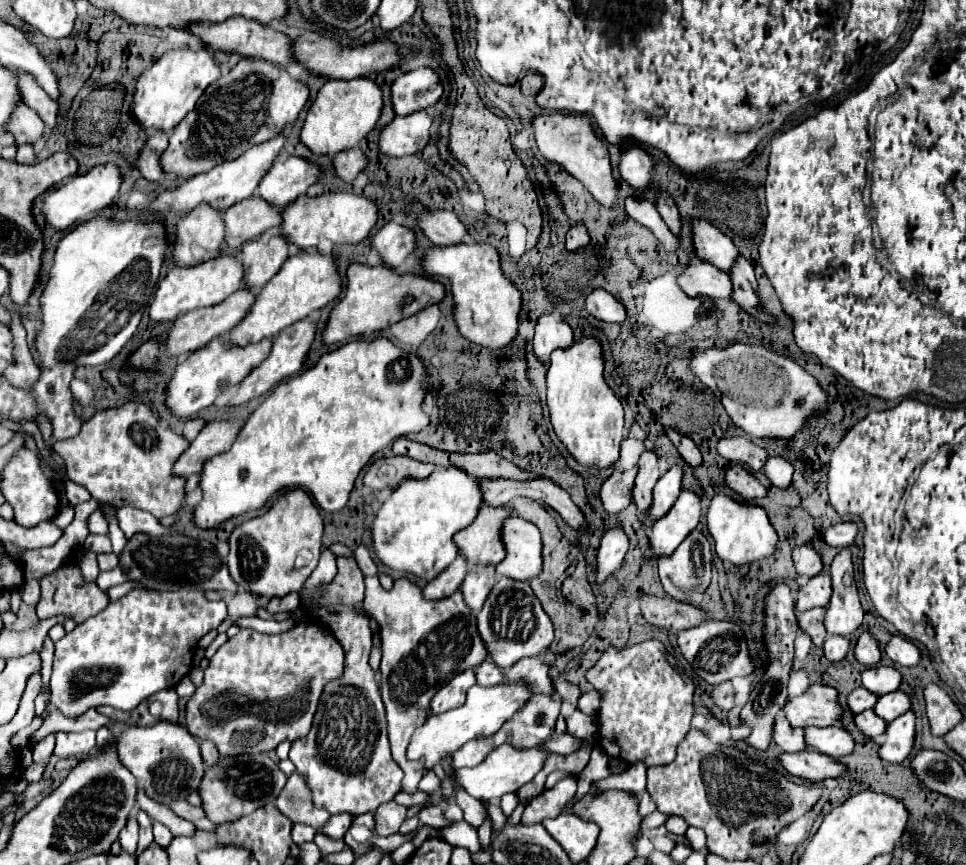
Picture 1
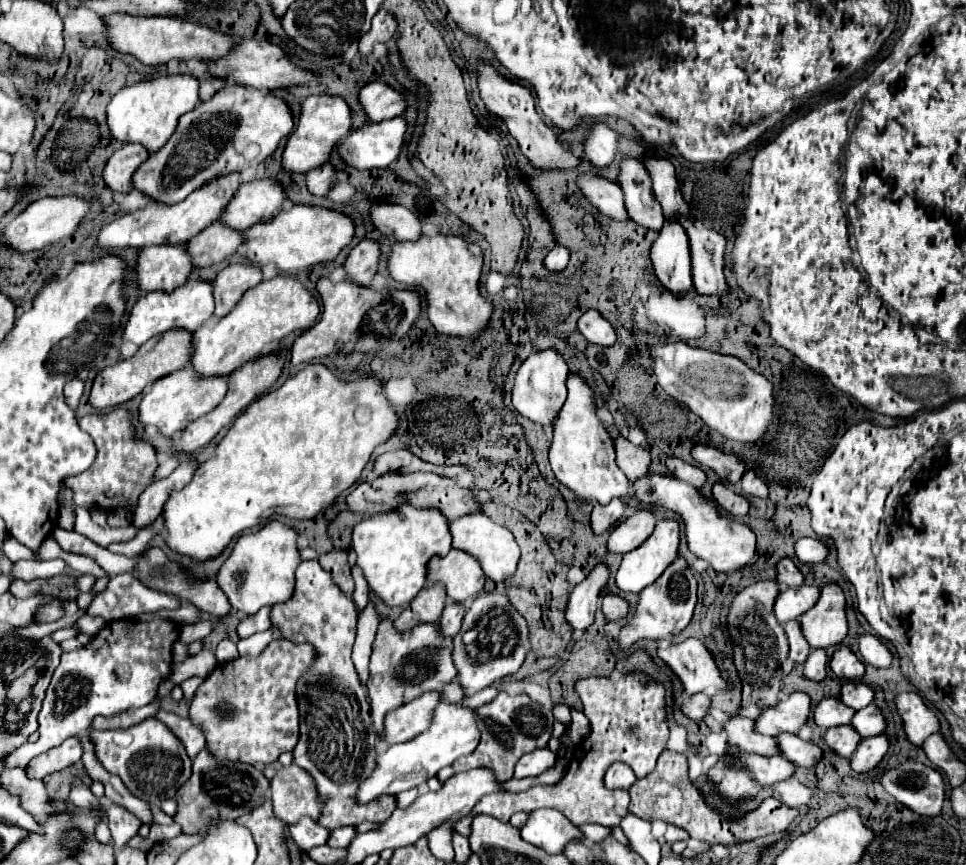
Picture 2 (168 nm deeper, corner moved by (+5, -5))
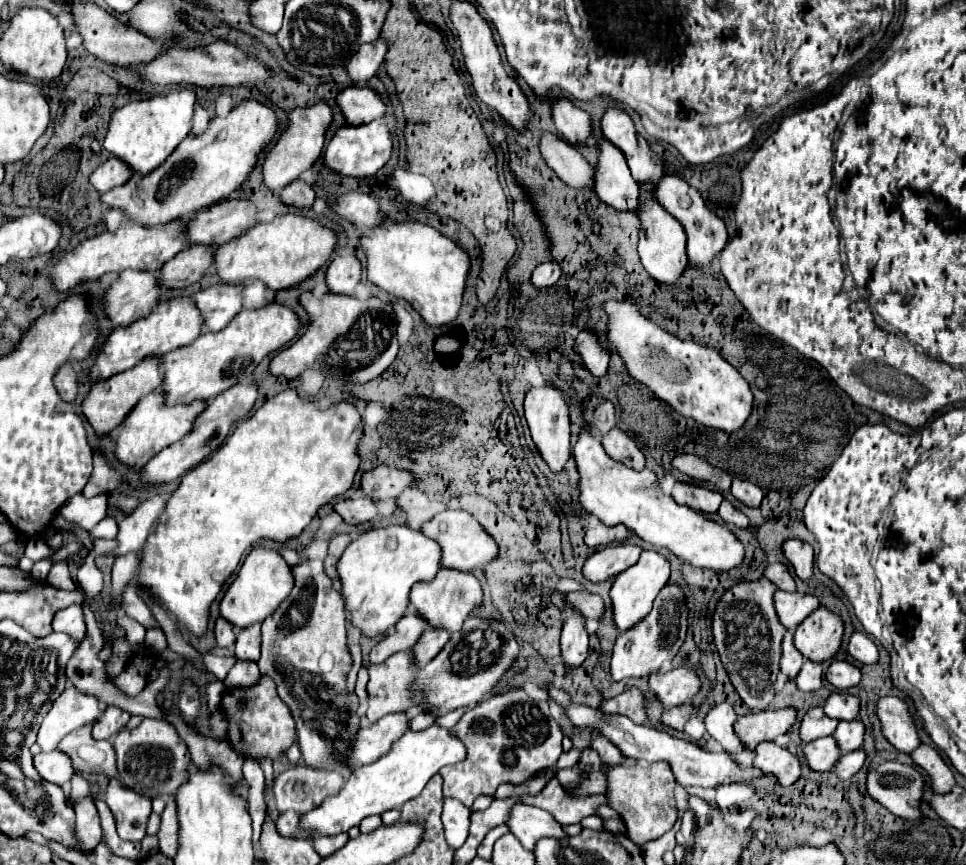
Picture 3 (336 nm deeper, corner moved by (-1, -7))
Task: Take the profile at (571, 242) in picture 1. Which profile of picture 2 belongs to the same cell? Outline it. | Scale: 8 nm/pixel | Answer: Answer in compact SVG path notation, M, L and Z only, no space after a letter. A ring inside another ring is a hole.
M556 245L556 247L554 247L554 249L544 257L544 267L546 267L548 271L558 273L558 271L562 271L562 269L568 265L568 259L570 259L568 249Z

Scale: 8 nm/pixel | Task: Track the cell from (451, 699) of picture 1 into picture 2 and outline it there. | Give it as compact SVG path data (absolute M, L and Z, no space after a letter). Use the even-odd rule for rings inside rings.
M432 691L386 713L382 739L388 745L410 741L430 725L430 713L438 703L440 703L440 693Z

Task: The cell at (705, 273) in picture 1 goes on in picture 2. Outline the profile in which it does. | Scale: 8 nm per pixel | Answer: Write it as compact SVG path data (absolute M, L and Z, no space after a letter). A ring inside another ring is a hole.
M664 219L658 237L650 247L650 259L658 281L680 295L682 291L692 289L690 281L690 247L686 241L686 233L678 221Z

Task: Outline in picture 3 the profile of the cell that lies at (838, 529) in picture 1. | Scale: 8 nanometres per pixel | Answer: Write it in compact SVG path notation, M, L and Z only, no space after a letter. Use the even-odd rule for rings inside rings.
M790 539L782 545L786 559L792 563L796 577L802 581L812 577L812 567L814 567L814 549L798 539Z

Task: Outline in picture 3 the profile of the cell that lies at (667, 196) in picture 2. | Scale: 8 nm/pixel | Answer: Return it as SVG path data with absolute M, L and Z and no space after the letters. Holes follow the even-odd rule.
M608 109L602 117L602 133L604 137L614 143L616 147L620 147L620 151L624 153L628 167L632 171L632 177L638 183L652 183L654 187L658 187L660 179L666 175L666 167L660 155L656 155L646 139L642 139L636 129L632 119L618 109Z

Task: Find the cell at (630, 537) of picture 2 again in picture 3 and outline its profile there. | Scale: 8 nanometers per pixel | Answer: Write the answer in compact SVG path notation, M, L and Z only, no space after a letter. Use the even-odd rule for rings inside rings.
M628 541L614 543L596 551L584 563L584 577L592 583L602 583L608 577L616 577L624 569L632 567L642 553L642 547L632 545Z

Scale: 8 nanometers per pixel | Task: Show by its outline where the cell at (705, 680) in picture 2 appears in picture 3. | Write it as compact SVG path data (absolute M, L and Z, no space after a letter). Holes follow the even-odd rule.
M684 663L666 673L656 671L650 675L650 689L658 695L664 707L676 707L692 701L692 697L700 691L702 679L696 671L696 665Z

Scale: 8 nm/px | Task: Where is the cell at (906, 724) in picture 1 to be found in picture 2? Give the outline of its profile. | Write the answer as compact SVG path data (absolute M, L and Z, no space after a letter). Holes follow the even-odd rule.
M886 735L862 739L858 743L856 753L850 757L852 771L864 773L864 771L874 769L880 763L880 759L886 755L886 751L888 751L888 739L886 739Z

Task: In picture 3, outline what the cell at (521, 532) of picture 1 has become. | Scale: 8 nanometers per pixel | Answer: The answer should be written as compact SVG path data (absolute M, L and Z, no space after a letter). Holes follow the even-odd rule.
M458 509L458 511L442 511L438 513L432 521L422 525L424 535L436 539L442 545L442 567L450 567L450 569L458 569L458 571L474 571L474 569L482 569L484 565L492 563L498 559L498 543L488 535L488 531L484 531L480 527L480 523L468 515L466 511Z

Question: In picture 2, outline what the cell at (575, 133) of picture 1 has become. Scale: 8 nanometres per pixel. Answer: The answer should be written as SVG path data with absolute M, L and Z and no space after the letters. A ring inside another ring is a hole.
M482 61L476 67L476 75L478 75L478 89L480 89L480 97L484 105L488 107L488 111L498 115L506 123L510 135L518 141L520 151L530 159L532 165L560 167L560 169L578 169L582 165L582 161L556 139L552 129L540 119L536 109L532 109L532 93L528 87L506 79L492 65L482 63Z

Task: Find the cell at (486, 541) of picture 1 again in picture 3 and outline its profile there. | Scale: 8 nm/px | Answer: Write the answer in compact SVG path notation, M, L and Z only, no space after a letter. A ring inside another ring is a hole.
M442 567L432 581L414 583L414 587L410 591L410 605L422 617L428 619L428 625L444 627L450 633L458 631L462 627L464 619L468 617L468 613L472 613L480 603L482 603L482 585L480 585L480 581L472 573L452 571L452 569L446 569L446 567Z

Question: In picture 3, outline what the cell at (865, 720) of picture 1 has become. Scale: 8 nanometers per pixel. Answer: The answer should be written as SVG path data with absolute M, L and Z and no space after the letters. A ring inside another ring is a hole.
M832 735L806 743L804 747L804 759L816 771L830 771L840 757L842 751L840 747L836 747L836 739L832 739Z

